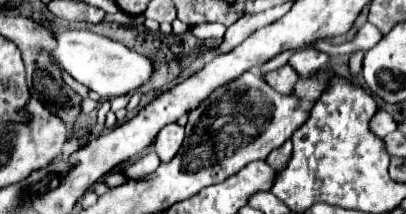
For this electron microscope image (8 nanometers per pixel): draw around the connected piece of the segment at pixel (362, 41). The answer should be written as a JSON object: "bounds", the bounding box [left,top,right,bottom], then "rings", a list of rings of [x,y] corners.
{"bounds":[311,22,382,55],"rings":[[[367,22],[351,41],[335,46],[324,40],[320,40],[311,46],[328,55],[345,55],[358,50],[362,50],[366,54],[380,39],[382,39],[380,31]]]}

